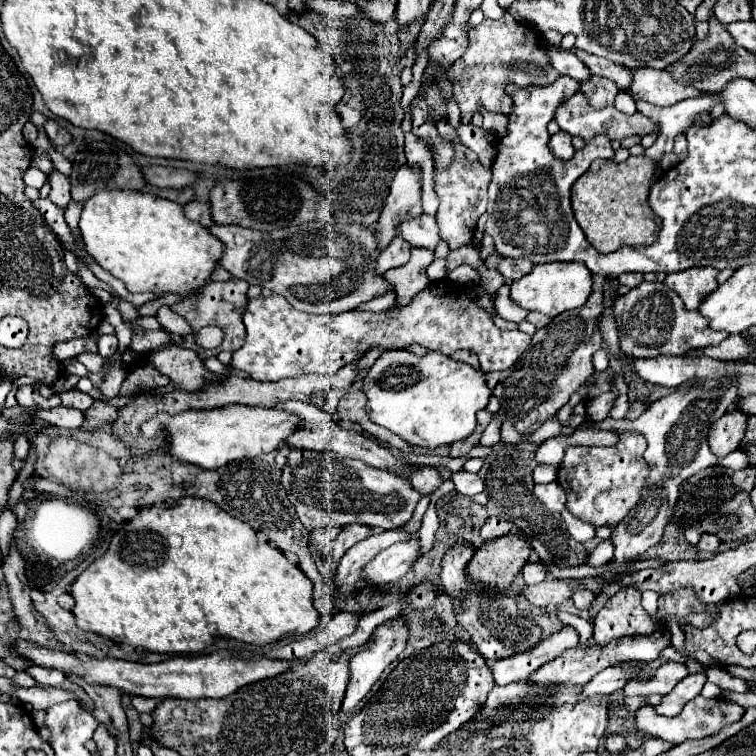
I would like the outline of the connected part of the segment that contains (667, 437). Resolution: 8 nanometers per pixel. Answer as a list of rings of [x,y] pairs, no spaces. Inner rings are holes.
[[[726,379],[718,381],[696,381],[690,387],[682,387],[672,391],[670,395],[652,403],[638,419],[604,419],[600,423],[592,423],[596,429],[606,431],[638,431],[646,437],[648,447],[644,451],[644,459],[650,467],[646,477],[646,487],[640,493],[638,505],[614,527],[614,559],[612,563],[630,563],[638,553],[654,547],[664,533],[666,523],[674,513],[674,505],[680,497],[680,485],[694,473],[714,467],[718,457],[708,447],[708,431],[716,419],[720,419],[736,399],[736,389]]]

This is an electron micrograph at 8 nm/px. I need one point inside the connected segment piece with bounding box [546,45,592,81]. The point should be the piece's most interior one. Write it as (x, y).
(567, 63)

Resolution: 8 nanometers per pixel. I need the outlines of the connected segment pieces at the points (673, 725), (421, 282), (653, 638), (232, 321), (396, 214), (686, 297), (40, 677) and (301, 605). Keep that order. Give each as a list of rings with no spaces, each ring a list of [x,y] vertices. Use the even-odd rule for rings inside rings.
[[[702,695],[694,697],[692,701],[688,701],[682,709],[680,715],[676,717],[662,717],[658,713],[654,713],[654,709],[648,705],[648,707],[642,707],[638,713],[636,713],[636,727],[652,737],[658,737],[658,739],[664,739],[664,741],[670,741],[670,743],[682,743],[682,741],[688,741],[688,739],[704,739],[708,735],[714,735],[718,733],[722,727],[730,725],[730,723],[736,723],[742,719],[744,715],[744,707],[736,705],[734,701],[730,699],[724,699],[724,697],[714,697],[714,699],[704,699]]]
[[[412,247],[410,253],[412,253],[412,257],[406,265],[384,273],[384,279],[392,285],[392,289],[396,293],[398,305],[406,305],[406,301],[410,301],[410,297],[414,297],[414,293],[422,291],[426,287],[426,283],[430,281],[426,275],[426,269],[434,261],[434,251]]]
[[[656,629],[652,635],[634,635],[634,637],[622,637],[618,641],[610,641],[608,645],[592,647],[570,647],[566,649],[560,657],[548,661],[546,665],[542,665],[538,671],[534,671],[530,675],[530,681],[536,685],[586,685],[592,677],[607,667],[618,665],[618,663],[626,663],[626,661],[656,661],[662,655],[662,649],[670,647],[670,631],[664,629]]]
[[[232,279],[228,283],[218,283],[218,281],[210,281],[198,295],[192,295],[192,297],[184,297],[180,299],[178,303],[170,305],[170,309],[174,313],[178,313],[180,317],[184,317],[188,321],[188,325],[192,327],[192,333],[190,335],[182,335],[182,341],[174,343],[174,345],[180,345],[184,349],[192,349],[196,351],[196,355],[206,361],[208,357],[214,357],[218,355],[220,351],[238,351],[242,345],[244,345],[244,335],[246,335],[246,329],[244,329],[244,323],[242,323],[242,315],[246,311],[246,305],[248,305],[248,297],[246,297],[246,291],[248,291],[248,283],[242,281],[242,279]],[[206,325],[216,325],[224,331],[224,341],[220,347],[216,349],[202,349],[196,345],[194,341],[194,333],[198,333],[202,327]]]
[[[410,165],[398,169],[392,185],[388,201],[380,213],[380,219],[374,225],[376,231],[376,249],[386,249],[398,237],[398,225],[402,221],[410,221],[422,213],[422,187],[420,173]]]
[[[694,267],[682,273],[668,273],[666,285],[674,289],[688,309],[698,309],[702,299],[718,289],[718,271],[710,267]]]
[[[30,663],[30,667],[26,667],[26,673],[32,675],[38,685],[44,685],[44,687],[60,687],[66,679],[62,671],[46,669],[46,667],[40,667],[36,663]]]
[[[198,497],[178,499],[174,507],[154,505],[154,507],[140,509],[138,515],[134,519],[126,521],[118,529],[118,533],[112,537],[108,553],[102,555],[100,559],[96,559],[84,573],[80,573],[80,577],[74,581],[72,587],[74,587],[74,599],[76,599],[76,607],[72,613],[76,617],[76,625],[80,629],[98,633],[102,637],[108,637],[114,643],[124,643],[124,645],[130,645],[134,649],[142,647],[142,649],[152,651],[152,653],[174,653],[174,655],[202,653],[206,647],[212,645],[216,635],[236,639],[236,641],[242,641],[248,645],[268,645],[268,643],[280,641],[288,635],[310,633],[318,625],[318,619],[320,619],[318,611],[312,605],[312,581],[296,565],[292,565],[280,549],[274,549],[268,543],[258,543],[256,533],[250,525],[246,525],[244,521],[238,521],[236,517],[218,509],[218,505],[214,505],[212,501],[198,499]]]

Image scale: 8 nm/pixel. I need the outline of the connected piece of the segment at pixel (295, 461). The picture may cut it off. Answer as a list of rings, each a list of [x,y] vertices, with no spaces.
[[[290,449],[288,467],[282,471],[282,485],[308,531],[350,523],[396,529],[412,519],[420,499],[420,493],[410,485],[408,477],[370,467],[358,459],[338,459],[330,451]]]

